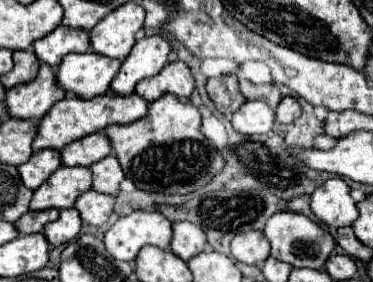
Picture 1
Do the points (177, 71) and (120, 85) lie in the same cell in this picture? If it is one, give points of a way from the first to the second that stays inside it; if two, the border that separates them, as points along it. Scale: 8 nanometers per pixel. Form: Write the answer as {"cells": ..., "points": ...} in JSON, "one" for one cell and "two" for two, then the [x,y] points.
{"cells":"two","points":[[135,91],[138,82],[141,82],[144,78],[155,76],[173,59]]}

